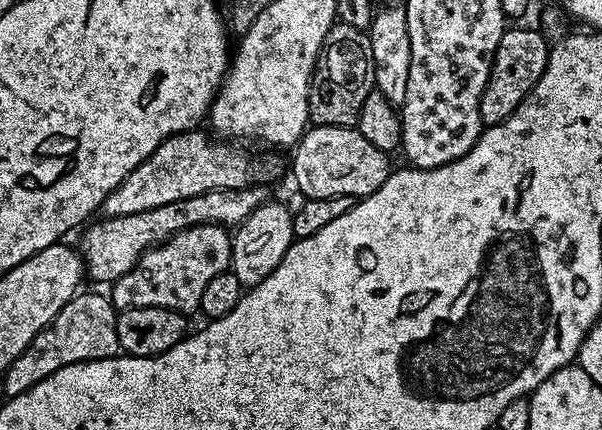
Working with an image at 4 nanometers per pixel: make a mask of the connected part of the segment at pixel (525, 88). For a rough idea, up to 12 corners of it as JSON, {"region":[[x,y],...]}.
{"region":[[509,26],[498,41],[480,112],[506,121],[548,64],[543,30]]}

